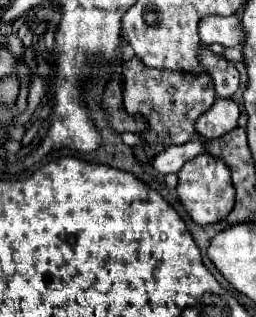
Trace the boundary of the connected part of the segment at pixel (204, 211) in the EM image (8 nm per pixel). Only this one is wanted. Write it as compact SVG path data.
M208 153L196 155L194 159L184 163L184 167L178 171L176 191L184 209L190 213L192 221L200 225L224 221L224 217L232 211L232 205L234 205L234 187L230 181L230 169L222 159L210 157Z

